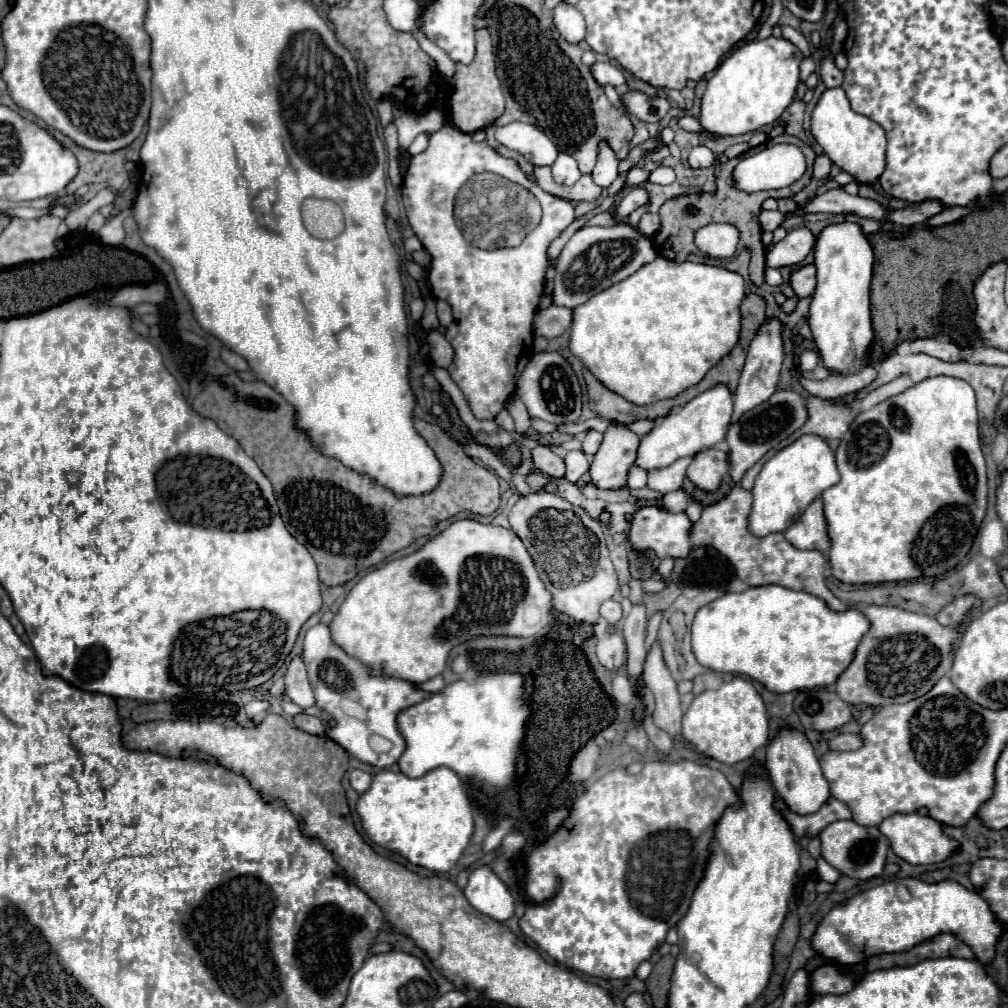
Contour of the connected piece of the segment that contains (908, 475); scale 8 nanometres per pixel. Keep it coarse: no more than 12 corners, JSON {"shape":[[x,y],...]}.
{"shape":[[974,390],[858,414],[822,492],[832,576],[940,576],[986,512]]}

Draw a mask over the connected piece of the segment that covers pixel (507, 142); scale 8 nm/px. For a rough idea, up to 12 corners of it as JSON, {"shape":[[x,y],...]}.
{"shape":[[526,122],[496,128],[502,146],[532,166],[550,166],[558,154],[548,136]]}

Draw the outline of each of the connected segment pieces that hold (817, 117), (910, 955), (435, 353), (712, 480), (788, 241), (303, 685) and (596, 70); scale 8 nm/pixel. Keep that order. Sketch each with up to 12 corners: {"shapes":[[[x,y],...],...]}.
{"shapes":[[[842,88],[824,90],[812,136],[862,184],[886,166],[880,124],[856,114]],[[940,934],[902,954],[872,956],[868,970],[910,966],[926,958],[974,958],[952,934]],[[438,330],[428,334],[432,362],[448,368],[454,348]],[[728,452],[694,456],[686,476],[704,492],[718,490],[730,472]],[[808,228],[790,230],[766,252],[770,268],[796,266],[812,252]],[[302,656],[292,658],[286,696],[300,708],[314,706]],[[596,62],[592,74],[600,84],[624,84],[624,72]]]}

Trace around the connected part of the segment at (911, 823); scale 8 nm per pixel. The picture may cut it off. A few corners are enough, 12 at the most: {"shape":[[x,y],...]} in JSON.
{"shape":[[894,814],[878,828],[910,864],[936,864],[960,842],[930,816]]}

